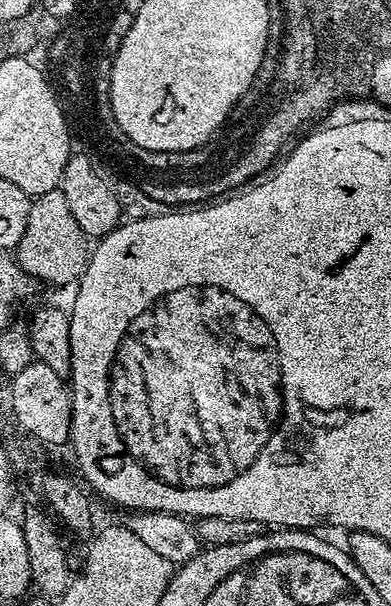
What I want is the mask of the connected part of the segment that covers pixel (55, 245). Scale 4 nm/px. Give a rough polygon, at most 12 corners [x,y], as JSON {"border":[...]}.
{"border":[[61,187],[31,199],[16,259],[39,285],[86,273],[91,237]]}

